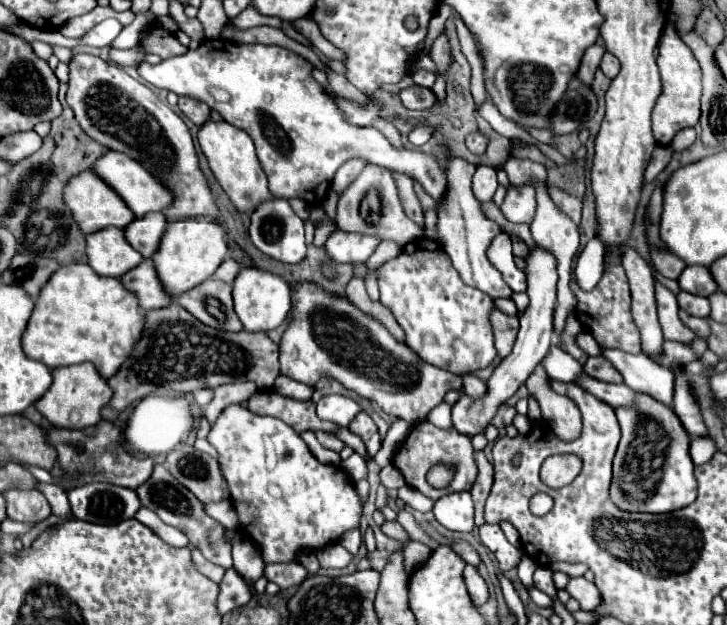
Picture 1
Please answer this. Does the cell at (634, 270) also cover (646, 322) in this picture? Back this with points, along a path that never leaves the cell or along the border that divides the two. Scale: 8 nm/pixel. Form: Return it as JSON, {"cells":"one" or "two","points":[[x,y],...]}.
{"cells":"one","points":[[652,315]]}

